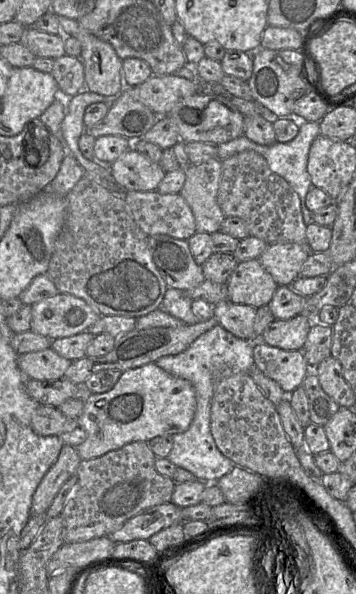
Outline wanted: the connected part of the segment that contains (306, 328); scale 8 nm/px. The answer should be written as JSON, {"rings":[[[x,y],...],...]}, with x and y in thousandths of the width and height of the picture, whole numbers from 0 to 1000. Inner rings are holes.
{"rings":[[[840,529],[815,537],[772,537],[736,561],[736,574],[798,589],[851,589],[882,535]]]}

